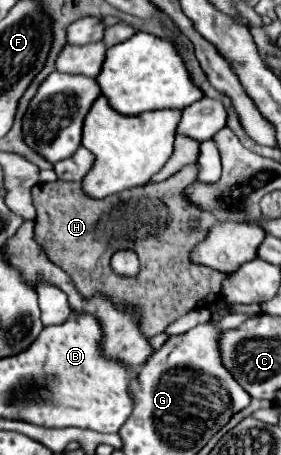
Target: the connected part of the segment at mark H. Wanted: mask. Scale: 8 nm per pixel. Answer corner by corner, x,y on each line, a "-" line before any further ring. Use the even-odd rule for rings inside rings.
188,165
160,183
146,183
104,199
86,197
80,191
80,183
38,183
32,187
36,243
54,265
70,275
82,299
94,295
106,297
118,309
136,313
140,331
146,337
154,337
178,317
192,309
208,307
220,297
224,273
204,265
192,265
188,259
190,249
216,223
212,215
204,215
204,211
198,215
196,207
188,207
180,199
180,191
192,179
196,179
196,167
-
190,219
198,219
198,225
190,227
-
120,249
136,251
142,263
138,277
116,277
112,273
108,261

